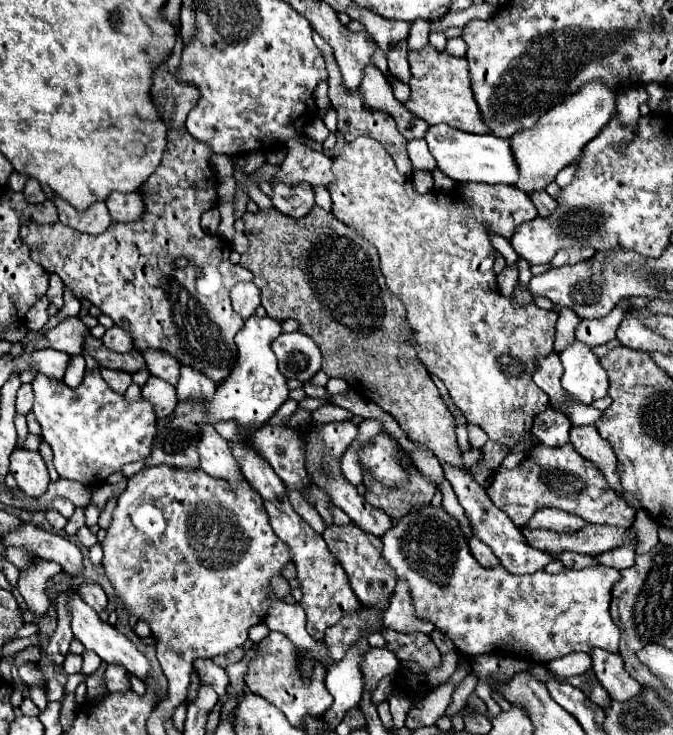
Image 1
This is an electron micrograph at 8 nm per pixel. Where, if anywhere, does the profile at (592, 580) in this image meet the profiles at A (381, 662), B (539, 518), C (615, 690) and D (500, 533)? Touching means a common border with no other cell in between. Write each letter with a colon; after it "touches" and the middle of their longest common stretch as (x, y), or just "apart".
A: apart
B: apart
C: touches (603, 649)
D: touches (518, 574)

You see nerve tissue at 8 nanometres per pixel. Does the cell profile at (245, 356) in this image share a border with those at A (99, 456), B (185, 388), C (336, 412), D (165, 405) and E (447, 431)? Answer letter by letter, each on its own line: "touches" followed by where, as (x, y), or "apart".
A: touches (153, 439)
B: touches (201, 398)
C: apart
D: touches (171, 413)
E: touches (273, 319)

